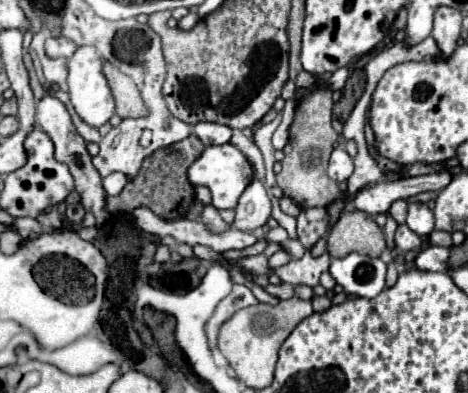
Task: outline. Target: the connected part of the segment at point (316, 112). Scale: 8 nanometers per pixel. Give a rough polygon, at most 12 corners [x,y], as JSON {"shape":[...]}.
{"shape":[[332,90],[296,106],[276,184],[300,208],[344,194],[326,174],[338,140]]}

